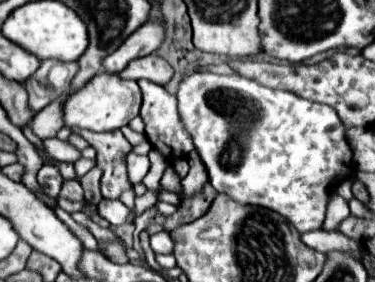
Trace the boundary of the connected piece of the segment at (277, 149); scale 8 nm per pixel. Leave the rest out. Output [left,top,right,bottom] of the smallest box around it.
[176,72,352,232]

